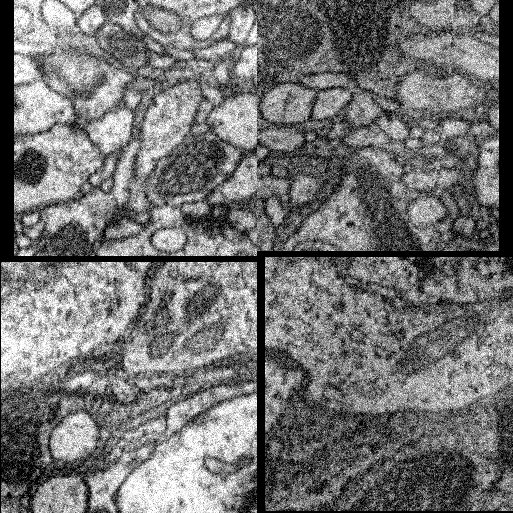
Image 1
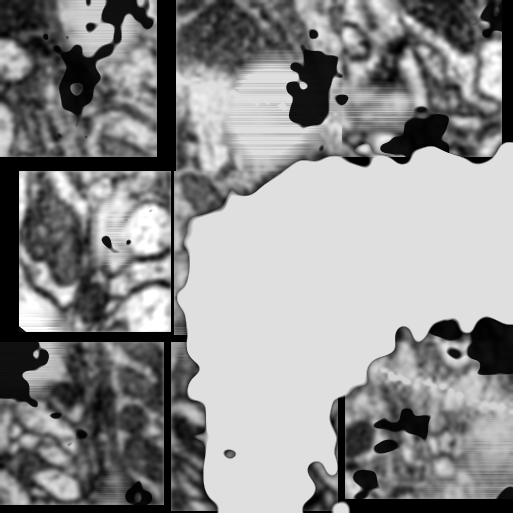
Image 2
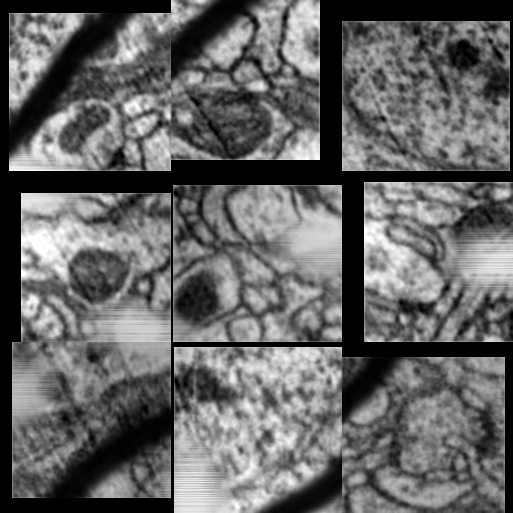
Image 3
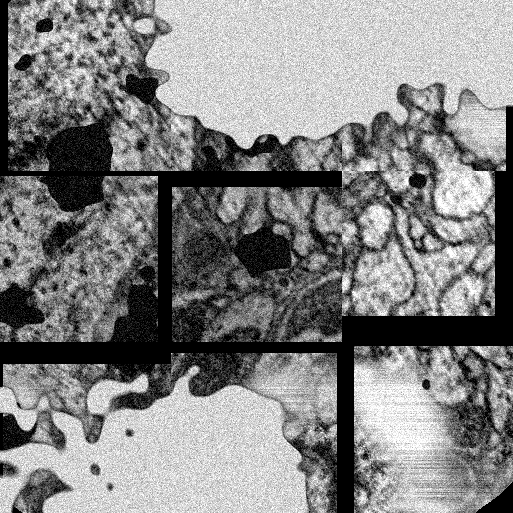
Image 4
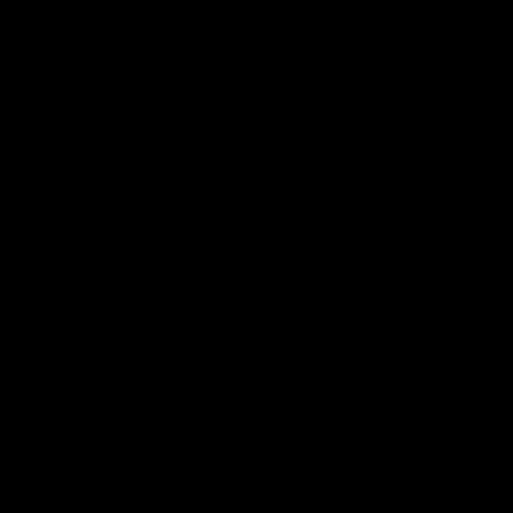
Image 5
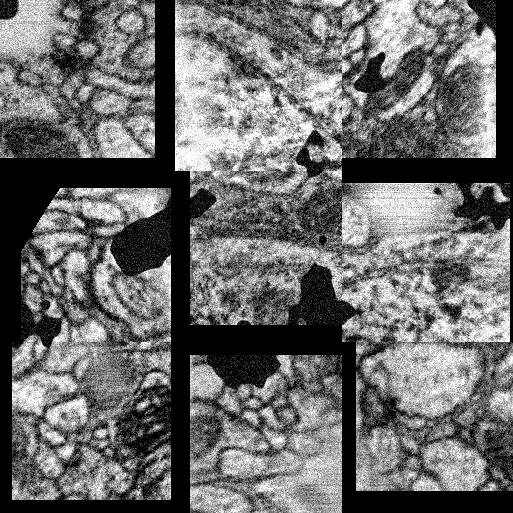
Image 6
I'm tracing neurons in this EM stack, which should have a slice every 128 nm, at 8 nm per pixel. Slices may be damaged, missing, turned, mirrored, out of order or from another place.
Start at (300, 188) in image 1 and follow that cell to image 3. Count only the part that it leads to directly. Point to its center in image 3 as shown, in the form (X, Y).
(398, 485)

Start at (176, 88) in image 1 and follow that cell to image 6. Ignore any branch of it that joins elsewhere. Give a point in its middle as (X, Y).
(386, 453)

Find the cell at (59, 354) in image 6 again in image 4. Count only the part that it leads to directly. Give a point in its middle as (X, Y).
(505, 385)

